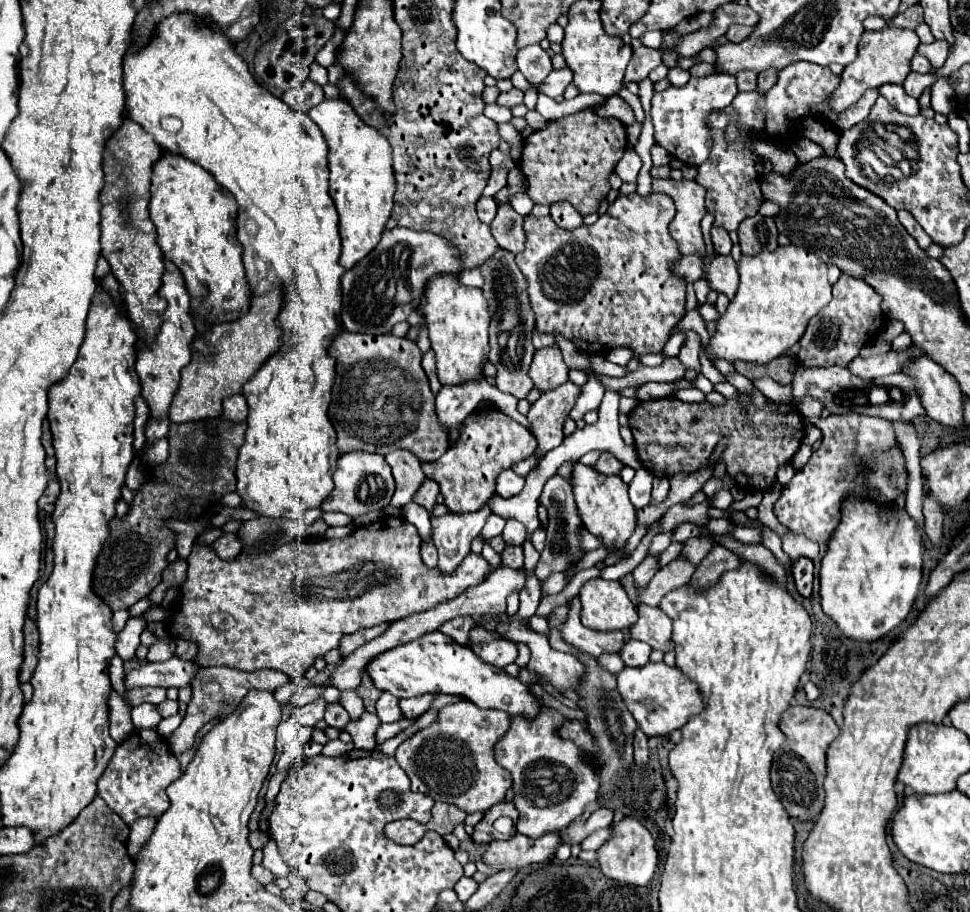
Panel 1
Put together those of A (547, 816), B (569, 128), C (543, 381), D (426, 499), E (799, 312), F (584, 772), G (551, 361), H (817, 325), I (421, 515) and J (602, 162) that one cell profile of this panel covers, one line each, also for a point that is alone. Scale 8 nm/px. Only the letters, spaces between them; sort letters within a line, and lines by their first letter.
A F
B J
C G
D
E
H
I

